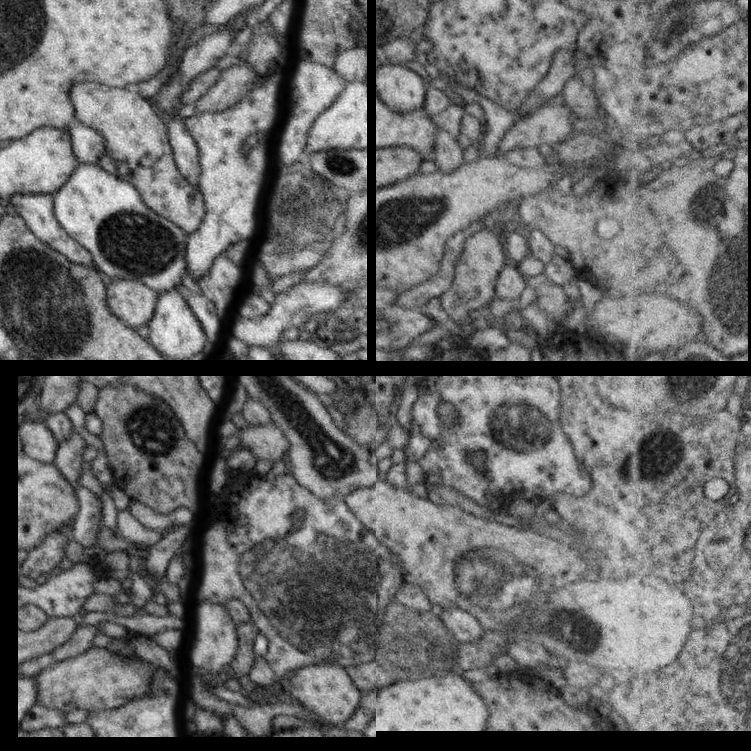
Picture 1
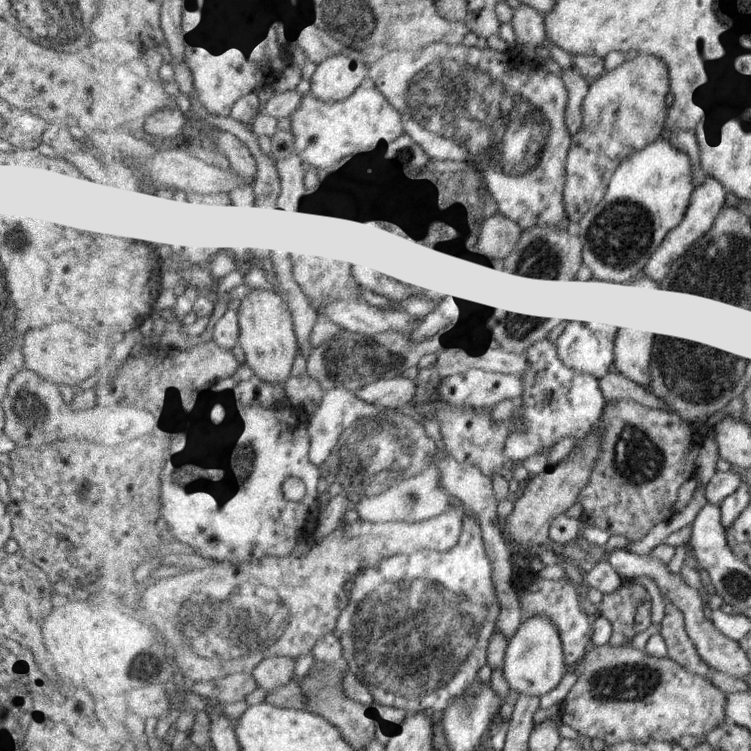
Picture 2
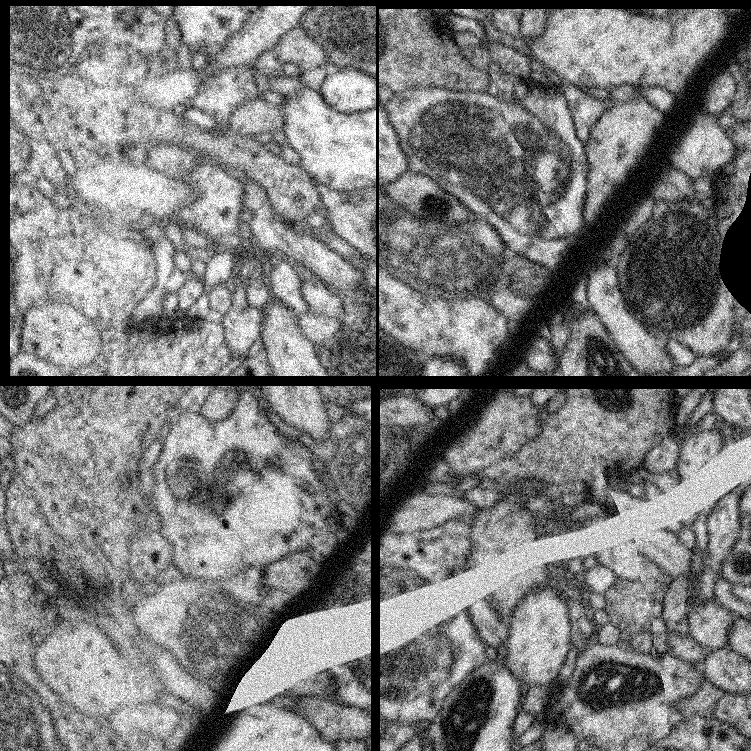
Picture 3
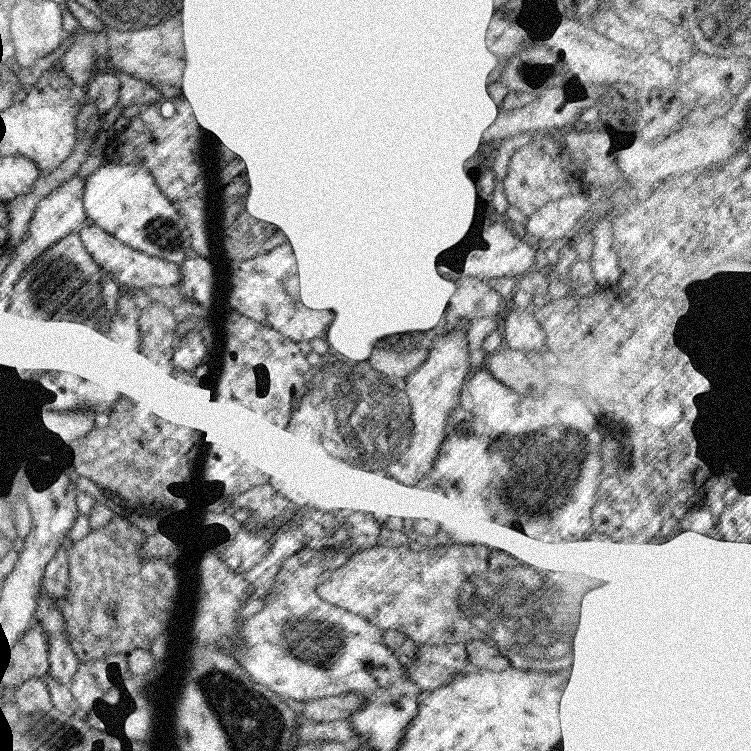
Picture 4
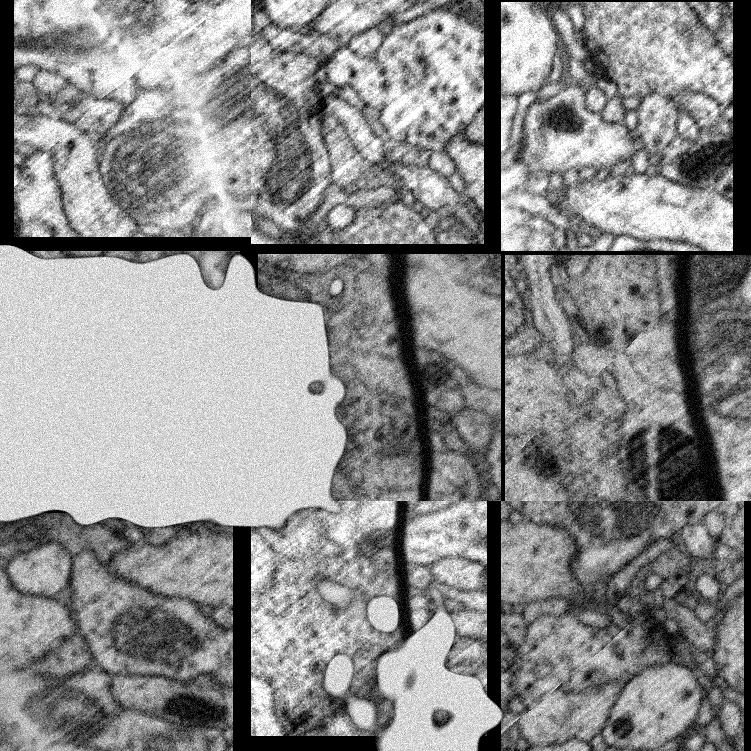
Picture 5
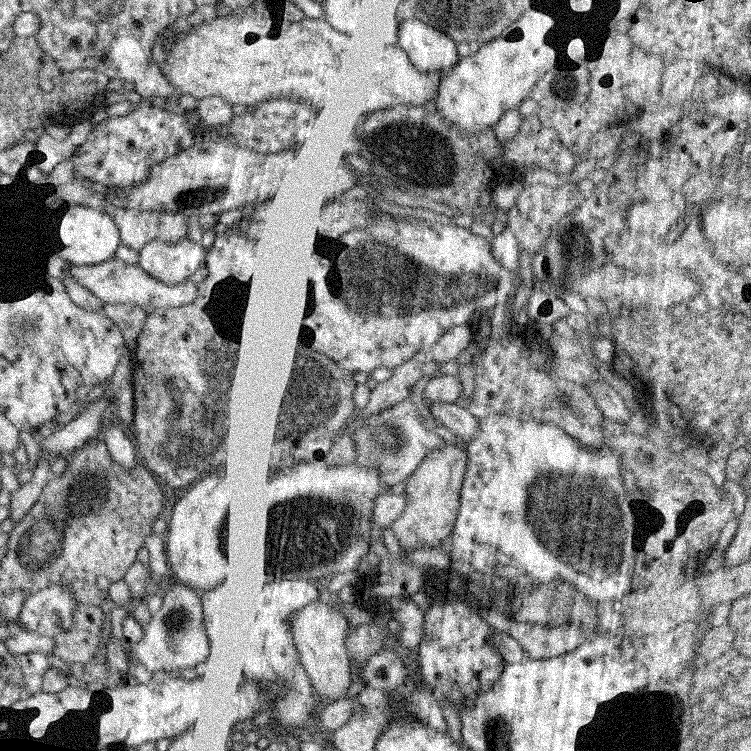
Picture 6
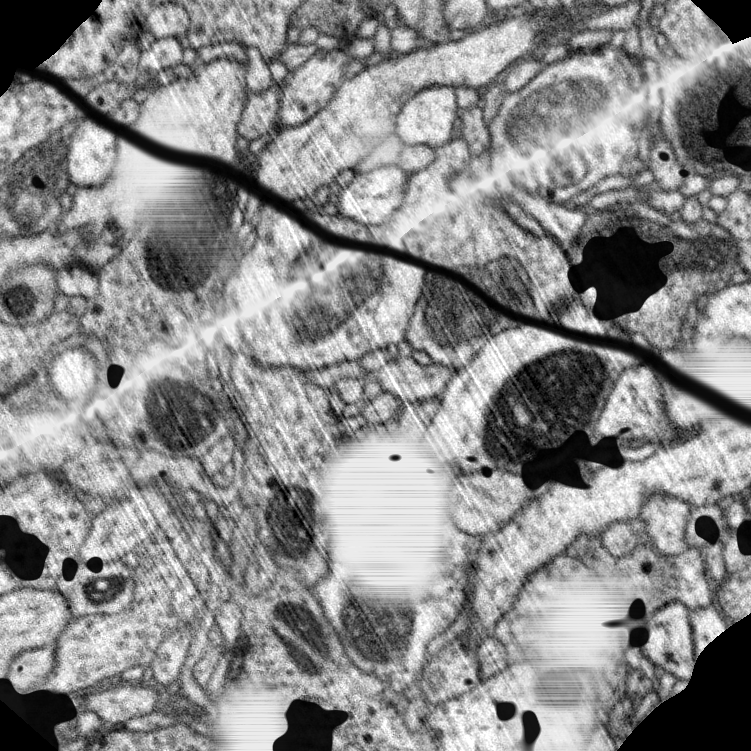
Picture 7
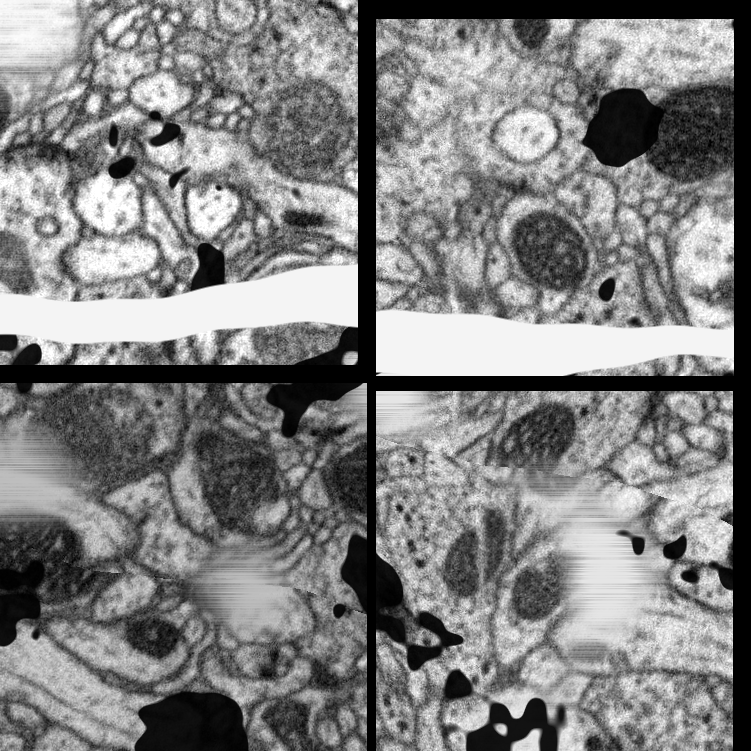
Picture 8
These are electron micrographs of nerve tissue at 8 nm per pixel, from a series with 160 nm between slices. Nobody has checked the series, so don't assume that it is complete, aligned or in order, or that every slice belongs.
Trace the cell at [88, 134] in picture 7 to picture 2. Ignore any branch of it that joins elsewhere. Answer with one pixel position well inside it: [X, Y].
[336, 81]

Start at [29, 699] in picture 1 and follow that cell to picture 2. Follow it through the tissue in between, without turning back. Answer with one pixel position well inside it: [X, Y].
[749, 710]

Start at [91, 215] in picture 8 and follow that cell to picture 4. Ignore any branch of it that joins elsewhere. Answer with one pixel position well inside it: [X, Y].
[200, 283]

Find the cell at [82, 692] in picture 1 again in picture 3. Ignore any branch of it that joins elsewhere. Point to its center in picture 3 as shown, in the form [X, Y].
[622, 700]

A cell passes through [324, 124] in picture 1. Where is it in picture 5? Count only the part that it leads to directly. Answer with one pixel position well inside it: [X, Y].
[16, 630]

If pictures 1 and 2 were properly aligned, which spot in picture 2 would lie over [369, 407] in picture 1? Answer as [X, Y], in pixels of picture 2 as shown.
[379, 438]

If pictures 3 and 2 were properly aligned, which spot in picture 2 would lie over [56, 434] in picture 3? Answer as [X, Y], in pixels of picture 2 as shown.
[57, 442]

